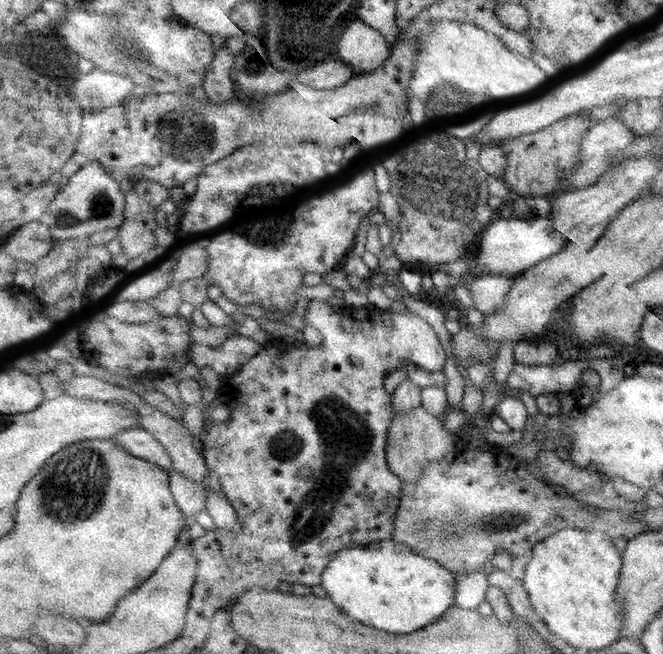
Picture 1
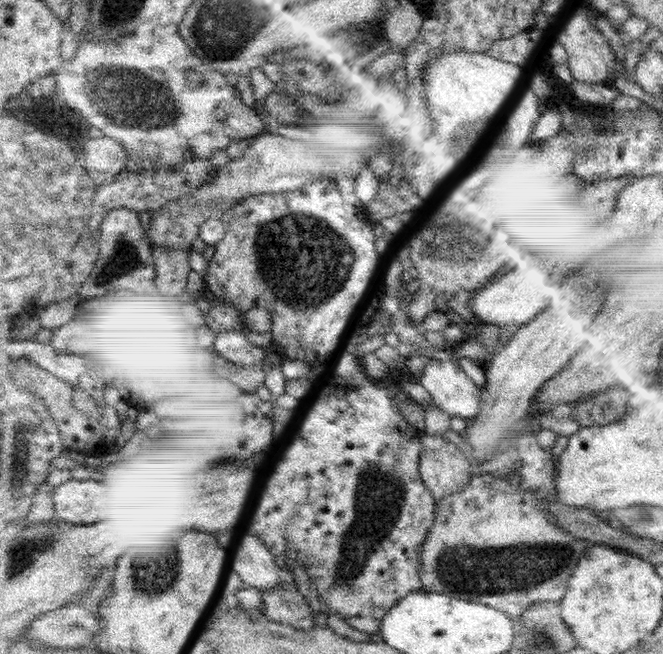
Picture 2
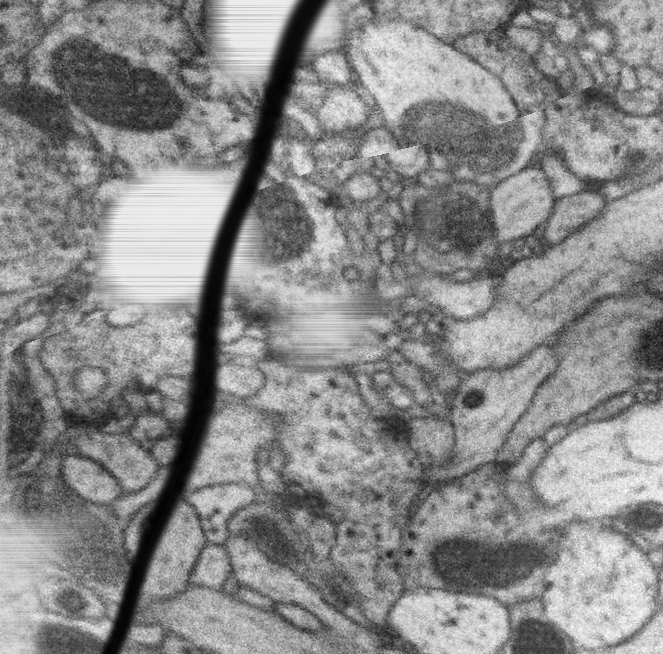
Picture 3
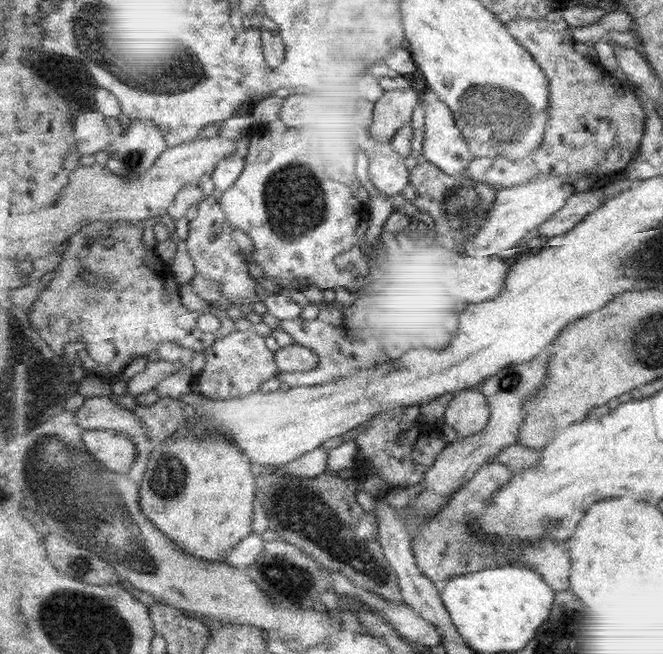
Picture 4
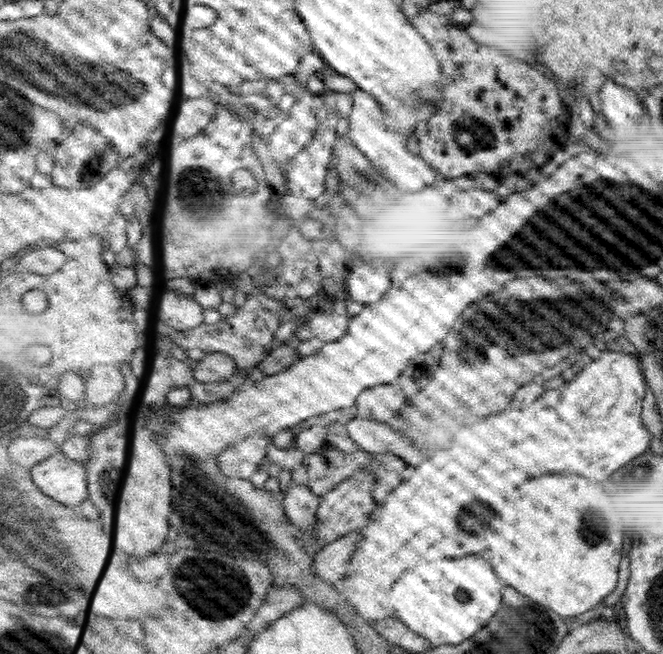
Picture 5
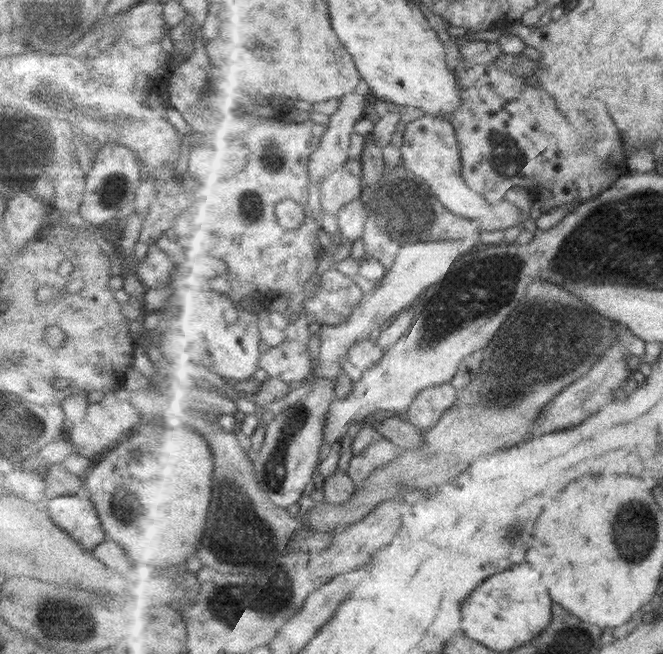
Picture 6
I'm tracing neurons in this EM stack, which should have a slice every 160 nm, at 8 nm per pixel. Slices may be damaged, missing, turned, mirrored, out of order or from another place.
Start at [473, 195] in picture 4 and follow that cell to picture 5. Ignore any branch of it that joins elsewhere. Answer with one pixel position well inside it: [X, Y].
[369, 193]

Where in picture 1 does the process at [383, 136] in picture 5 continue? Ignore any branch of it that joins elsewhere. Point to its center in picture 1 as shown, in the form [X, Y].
[370, 133]

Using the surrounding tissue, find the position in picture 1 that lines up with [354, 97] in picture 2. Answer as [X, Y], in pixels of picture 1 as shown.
[309, 43]

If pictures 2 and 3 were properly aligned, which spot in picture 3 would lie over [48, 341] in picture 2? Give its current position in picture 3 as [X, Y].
[29, 325]

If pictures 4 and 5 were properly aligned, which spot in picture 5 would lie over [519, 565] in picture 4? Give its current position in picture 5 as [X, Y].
[455, 558]

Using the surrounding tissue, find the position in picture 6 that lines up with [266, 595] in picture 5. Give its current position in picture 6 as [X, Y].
[317, 602]

